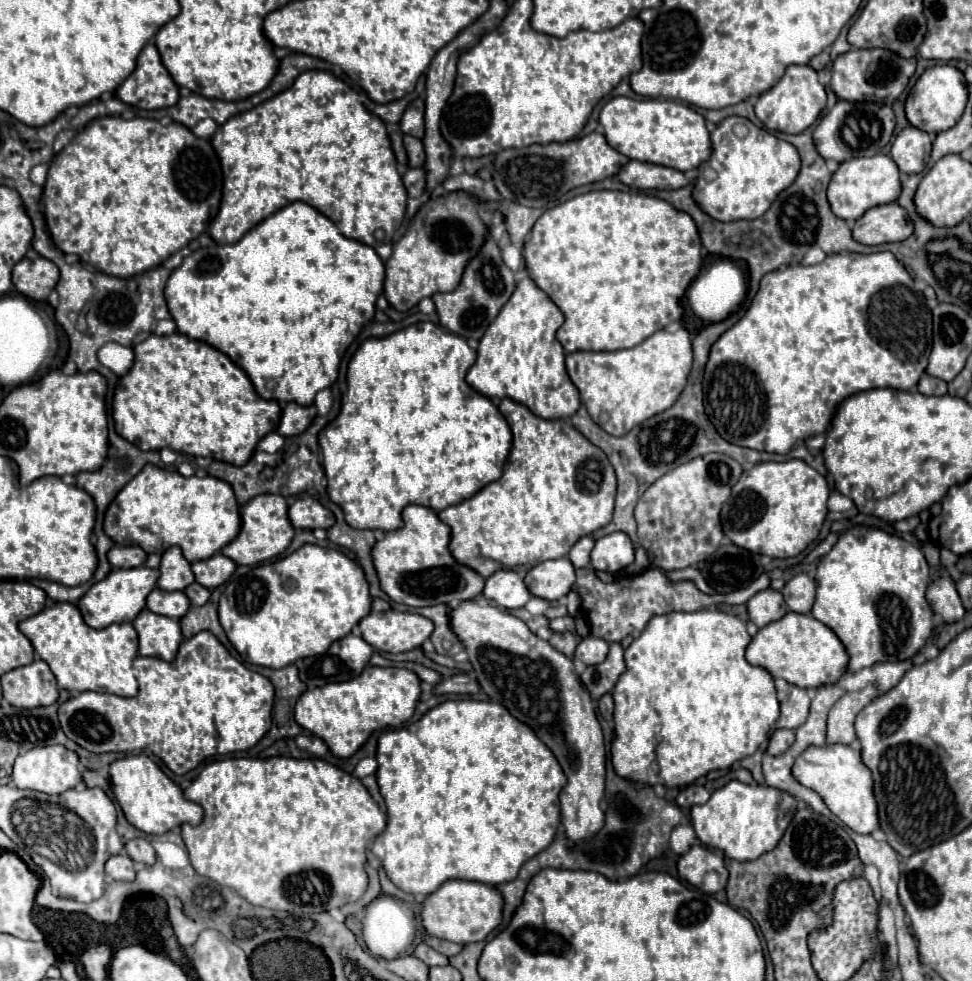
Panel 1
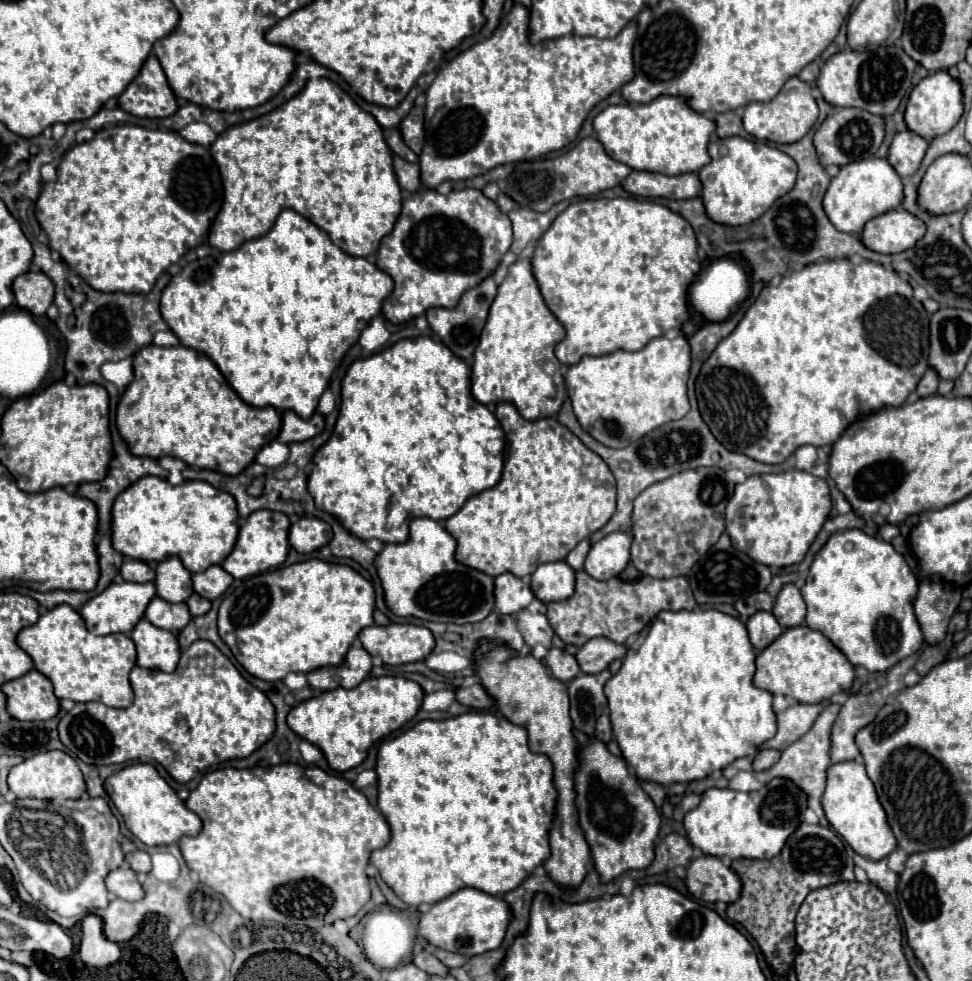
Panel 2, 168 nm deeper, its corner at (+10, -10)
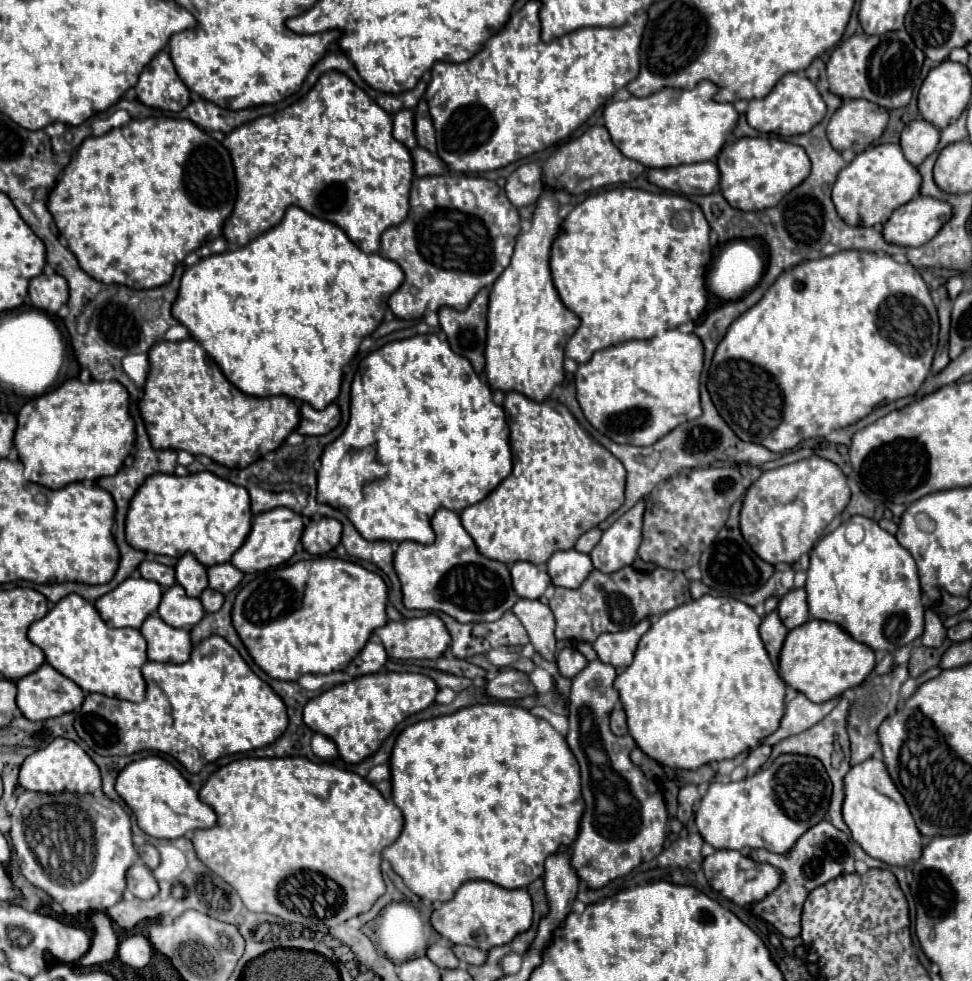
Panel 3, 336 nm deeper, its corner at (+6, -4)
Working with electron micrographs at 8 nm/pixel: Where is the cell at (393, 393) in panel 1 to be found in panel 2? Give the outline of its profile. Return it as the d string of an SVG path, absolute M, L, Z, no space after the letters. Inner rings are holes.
M427 336L405 338L405 340L399 340L397 344L393 344L391 348L377 352L365 360L355 360L349 366L349 370L341 382L341 410L339 410L335 430L333 430L329 442L323 444L313 456L313 470L309 476L309 492L315 498L315 506L319 510L325 510L325 512L333 514L335 518L339 518L341 524L345 526L345 530L349 530L351 534L357 534L357 538L361 538L361 540L377 538L385 544L391 544L391 542L399 544L409 538L409 522L415 516L417 518L425 516L431 520L447 520L457 510L461 510L461 506L471 496L493 488L501 478L503 452L505 452L505 434L501 430L499 420L495 418L493 412L489 412L471 394L471 368L441 342L435 342Z

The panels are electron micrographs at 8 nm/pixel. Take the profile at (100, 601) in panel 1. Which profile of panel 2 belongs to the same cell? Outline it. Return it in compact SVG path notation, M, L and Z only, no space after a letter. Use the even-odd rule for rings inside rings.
M113 582L109 588L105 588L99 596L91 598L83 610L81 610L81 616L87 624L87 630L91 634L115 634L115 632L123 632L123 634L129 634L135 624L143 618L145 614L145 608L147 604L155 598L155 584L153 582L143 582L143 584L137 584L137 582Z

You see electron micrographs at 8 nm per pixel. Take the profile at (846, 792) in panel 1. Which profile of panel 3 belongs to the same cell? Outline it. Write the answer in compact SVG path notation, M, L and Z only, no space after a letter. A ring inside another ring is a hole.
M869 758L861 764L851 766L843 780L845 800L843 800L843 820L849 826L853 840L871 856L885 864L905 866L915 862L921 856L921 834L915 828L913 816L895 788L893 780L887 774L887 768L881 760Z

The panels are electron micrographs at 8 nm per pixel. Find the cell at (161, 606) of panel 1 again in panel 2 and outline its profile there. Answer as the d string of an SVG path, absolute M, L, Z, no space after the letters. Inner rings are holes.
M155 596L153 602L147 606L145 620L149 620L157 628L179 632L179 630L183 630L189 624L191 612L189 612L189 608L187 608L185 602L171 604L171 602Z

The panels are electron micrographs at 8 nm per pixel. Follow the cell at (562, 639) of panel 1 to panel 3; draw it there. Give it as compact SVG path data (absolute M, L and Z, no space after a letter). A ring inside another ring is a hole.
M563 648L557 658L557 668L559 668L559 674L565 676L565 678L573 678L577 676L585 666L587 666L587 658L577 650L577 648Z

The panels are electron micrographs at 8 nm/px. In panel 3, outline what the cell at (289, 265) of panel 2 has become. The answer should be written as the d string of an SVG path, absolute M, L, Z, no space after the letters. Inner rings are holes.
M291 206L291 208L287 208L283 220L275 228L271 228L265 234L257 236L247 246L233 248L233 250L223 252L223 254L211 254L207 258L201 258L195 266L187 268L183 278L181 278L179 294L177 294L175 302L173 302L171 312L189 330L191 338L195 338L207 350L207 354L217 362L217 366L227 376L227 380L231 384L235 384L241 392L245 392L249 396L259 396L259 398L263 398L263 396L289 396L289 398L313 404L313 408L325 408L339 394L341 376L343 376L341 368L355 356L361 340L365 336L369 336L381 324L383 314L387 310L387 300L401 286L401 282L403 282L403 272L393 260L387 260L387 258L383 258L379 254L361 252L347 238L347 234L339 226L335 226L335 224L331 224L327 220L319 220L319 218L307 214L305 210L297 208L297 206Z

